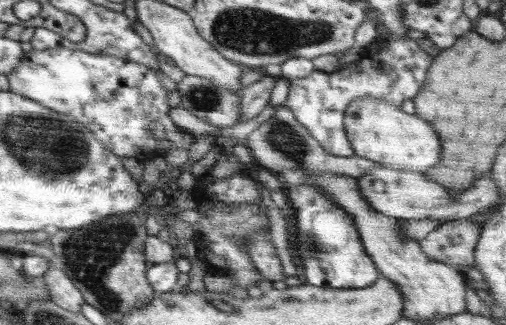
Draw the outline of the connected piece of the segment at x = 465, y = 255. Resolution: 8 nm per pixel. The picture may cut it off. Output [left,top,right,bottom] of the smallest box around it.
[420,220,482,272]

